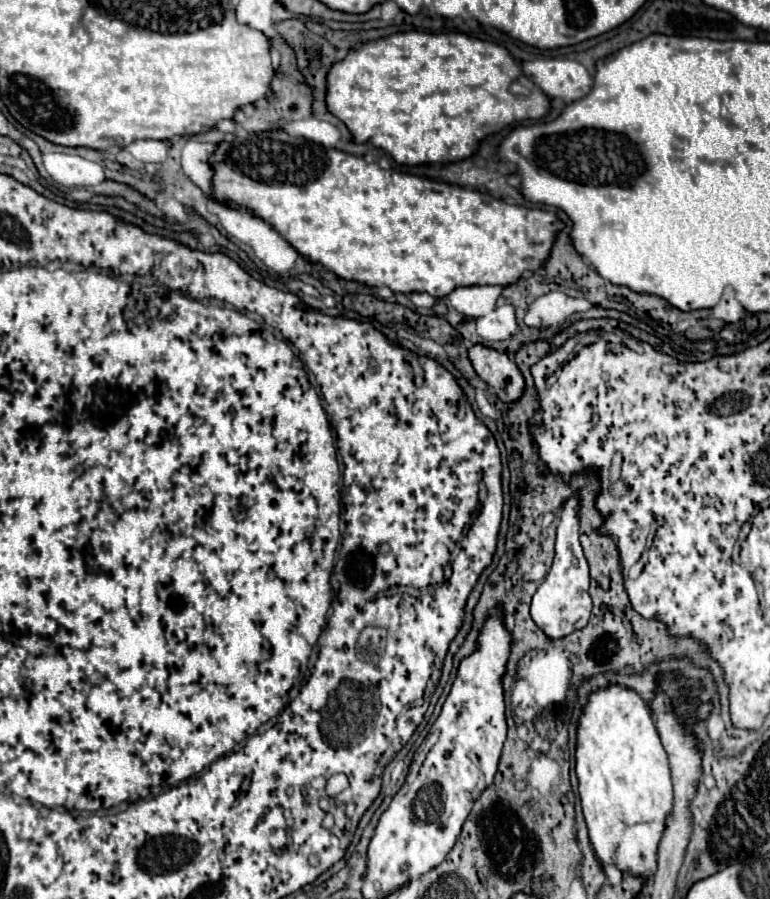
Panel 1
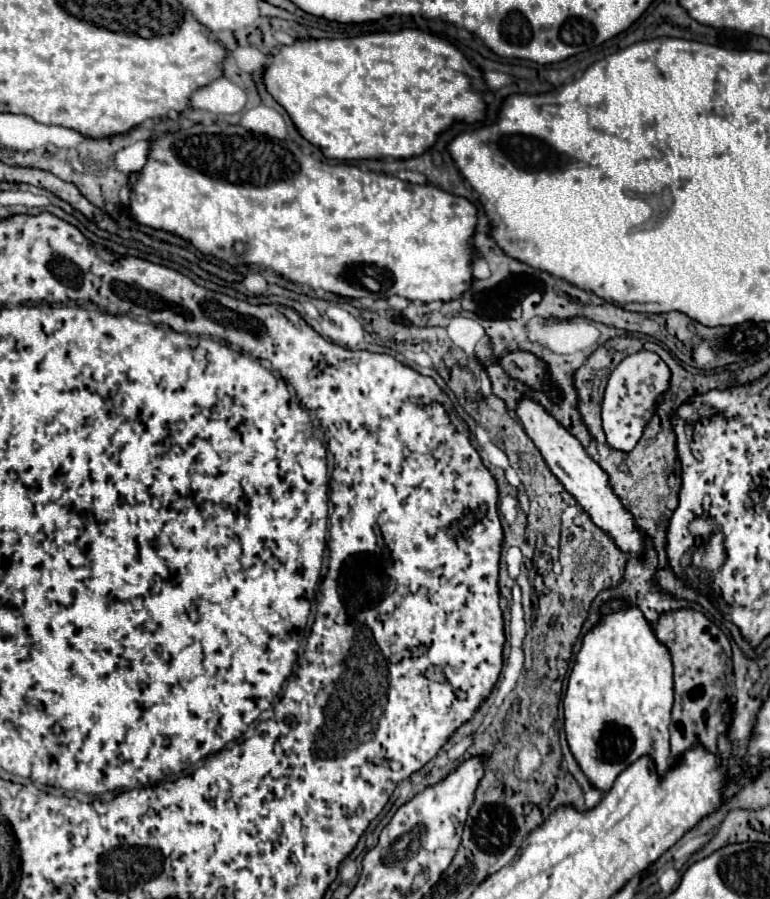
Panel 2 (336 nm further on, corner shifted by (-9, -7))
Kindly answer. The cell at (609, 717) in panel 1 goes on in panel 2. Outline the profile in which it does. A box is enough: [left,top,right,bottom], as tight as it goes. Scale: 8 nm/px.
[563,599,673,791]

